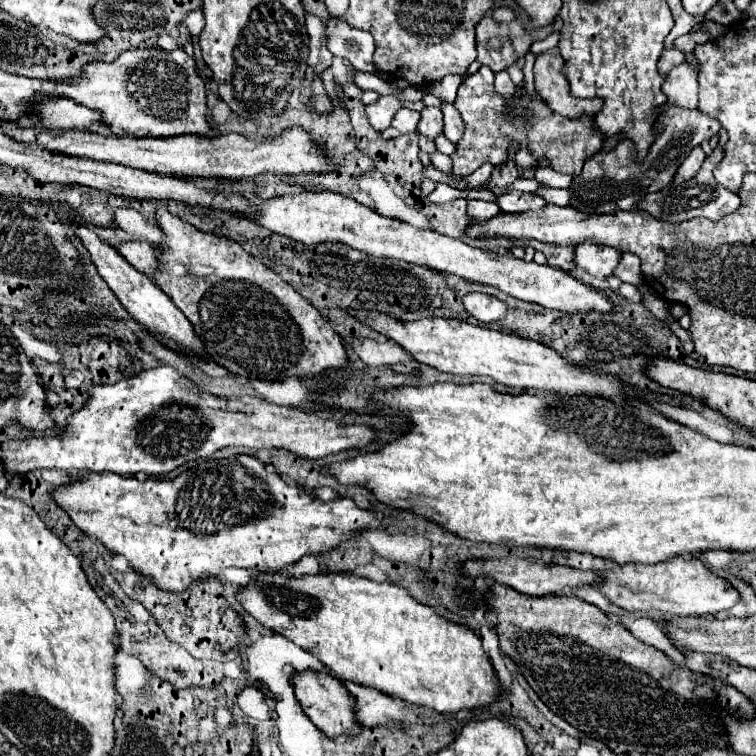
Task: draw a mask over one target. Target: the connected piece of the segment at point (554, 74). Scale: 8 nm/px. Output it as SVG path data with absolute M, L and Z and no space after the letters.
M557 48L539 54L535 62L535 88L539 90L539 96L545 98L547 106L565 116L565 118L581 118L589 114L597 114L603 108L601 98L589 98L589 100L579 100L573 98L569 92L569 82L563 74L563 58L557 52Z

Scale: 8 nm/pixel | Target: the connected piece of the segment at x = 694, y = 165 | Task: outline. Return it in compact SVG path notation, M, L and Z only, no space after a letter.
M701 146L693 148L691 154L685 158L685 162L679 166L679 170L677 170L675 178L673 178L673 184L675 186L681 186L683 182L689 182L699 172L703 160L705 160L705 152L701 150Z

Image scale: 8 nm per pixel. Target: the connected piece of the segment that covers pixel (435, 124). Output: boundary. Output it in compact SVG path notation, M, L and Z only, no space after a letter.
M429 106L423 108L417 130L429 140L435 140L437 136L441 136L443 134L443 112L439 108L429 108Z

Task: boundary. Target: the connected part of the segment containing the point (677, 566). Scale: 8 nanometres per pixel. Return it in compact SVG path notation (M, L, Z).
M555 552L553 562L575 566L581 570L593 570L603 576L603 584L599 590L619 608L627 612L647 612L657 610L669 616L715 616L717 612L729 610L739 604L743 598L741 594L721 576L713 574L699 558L685 560L677 556L669 562L659 564L623 564L611 562L607 558L599 558L593 554L577 554L577 552Z

